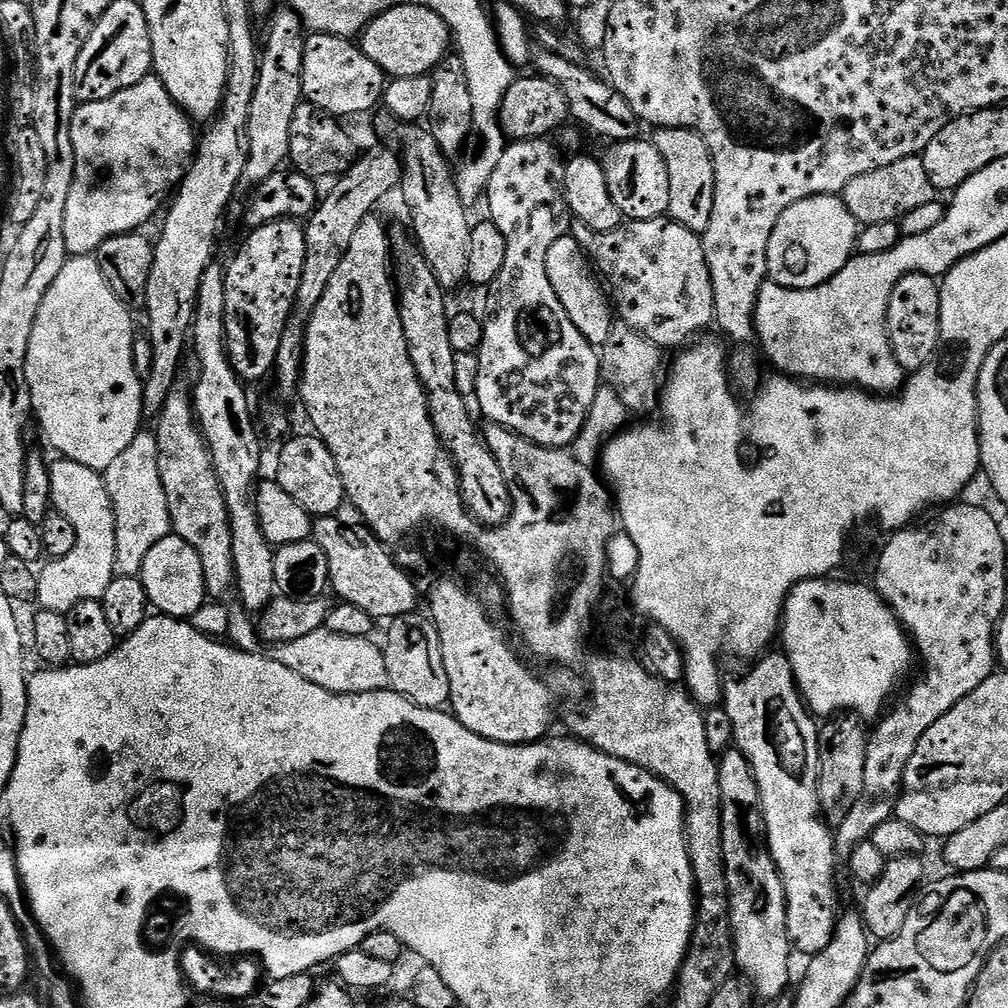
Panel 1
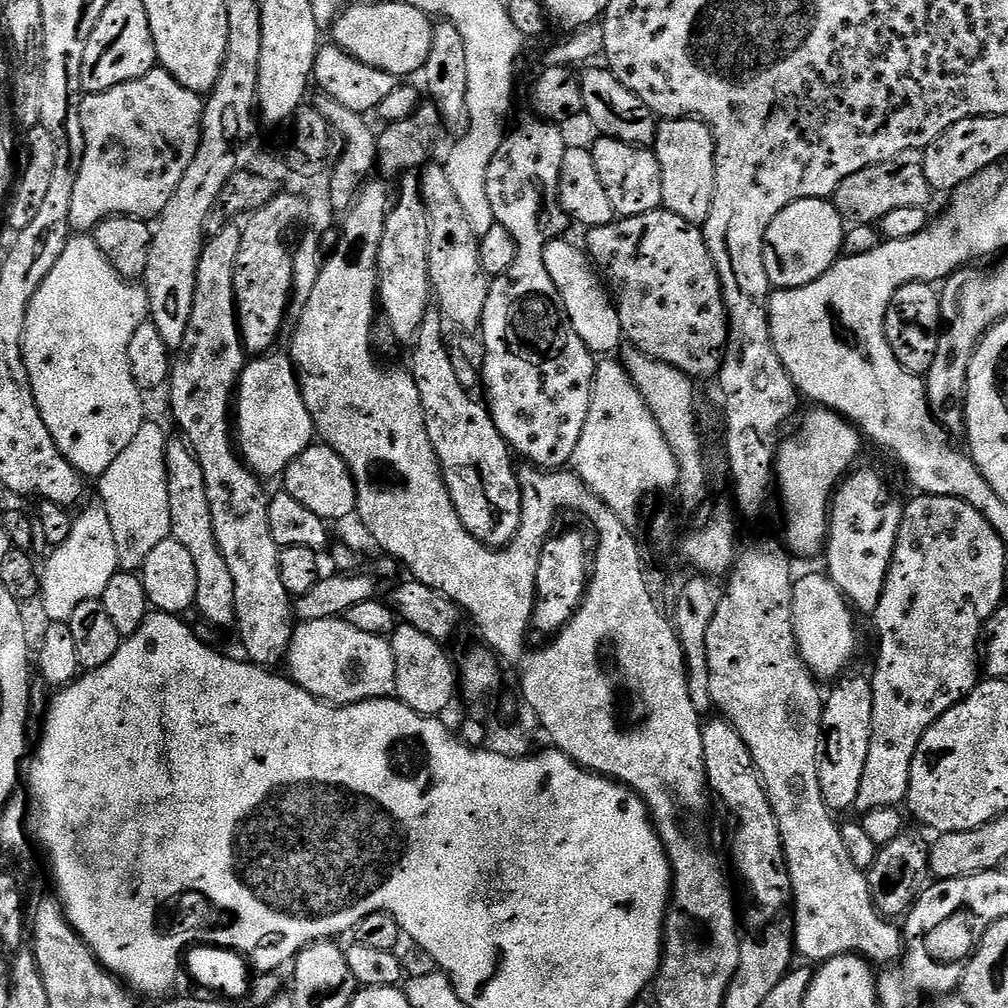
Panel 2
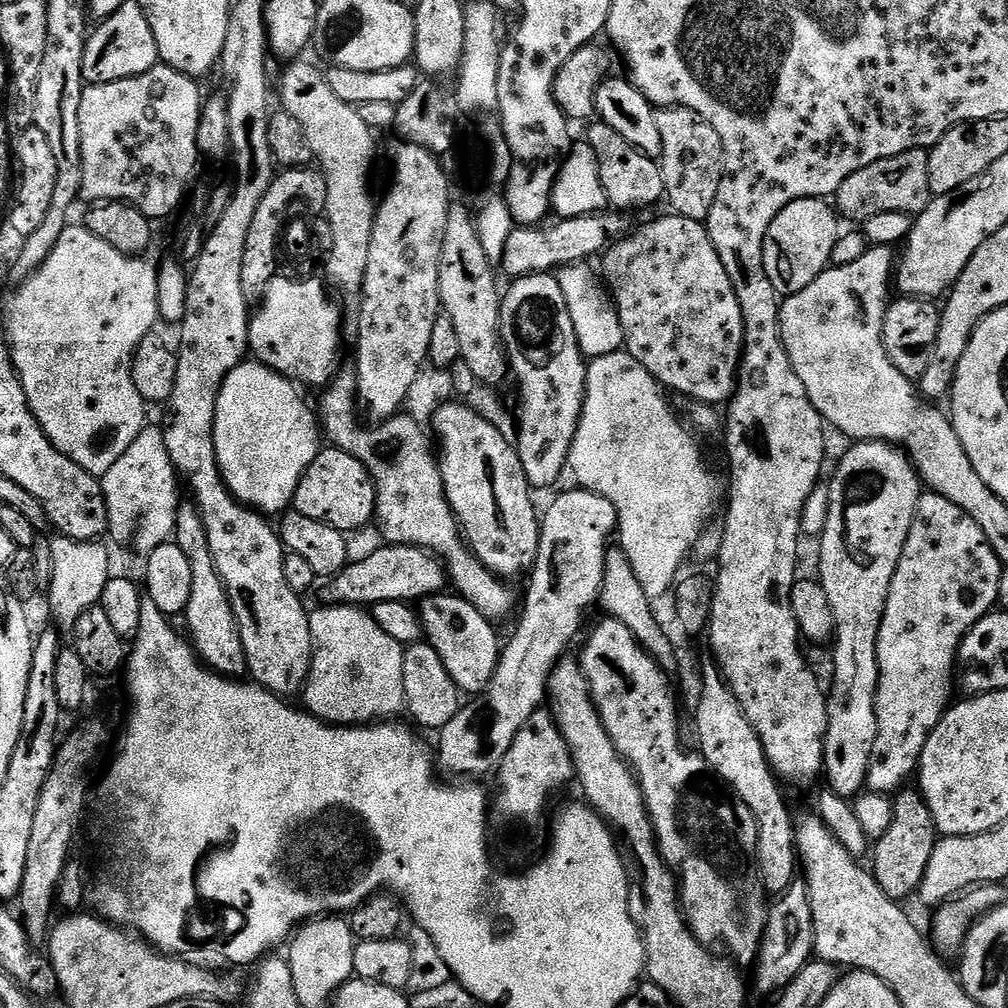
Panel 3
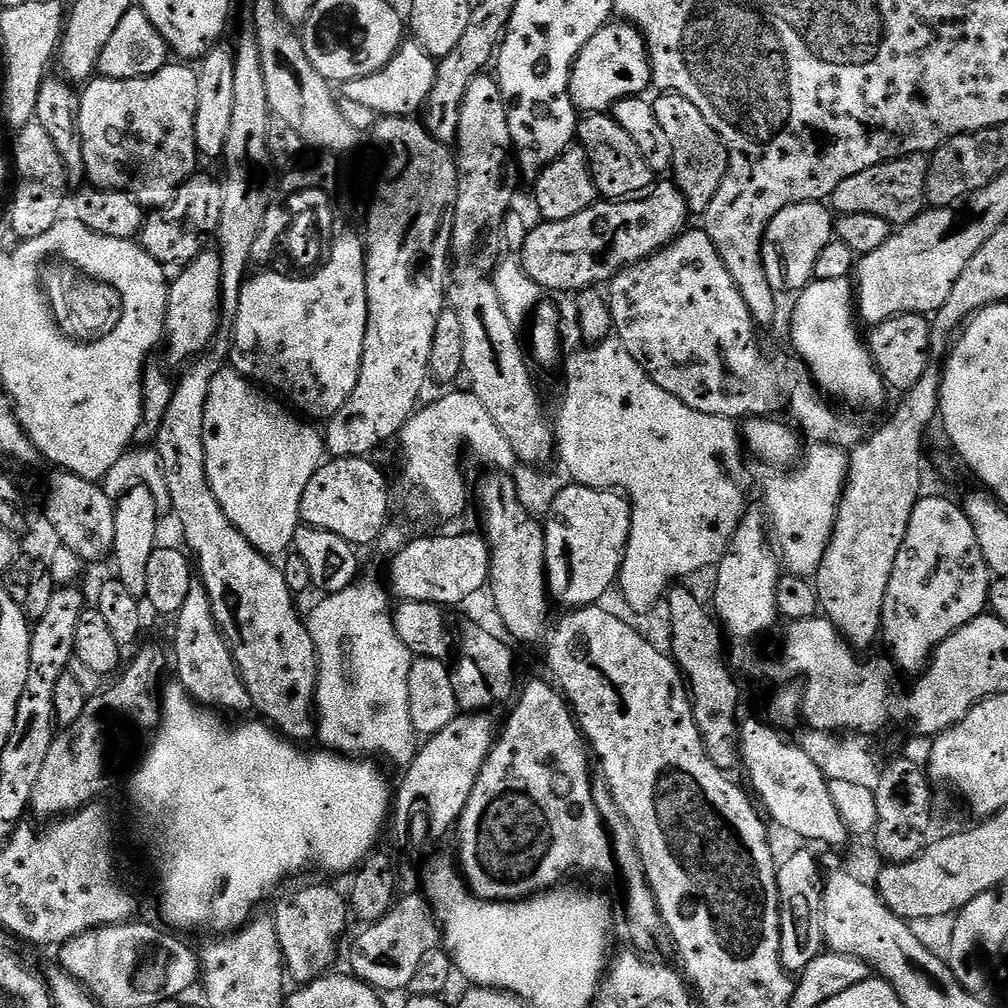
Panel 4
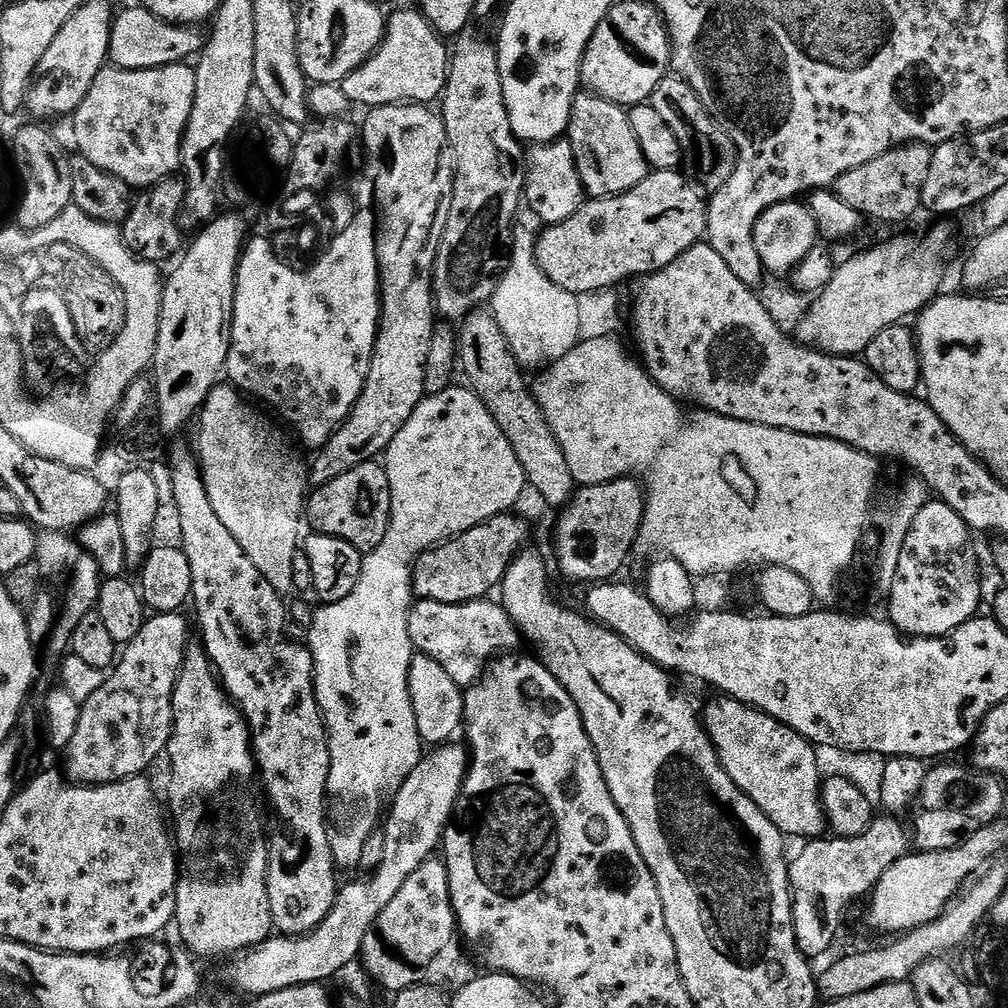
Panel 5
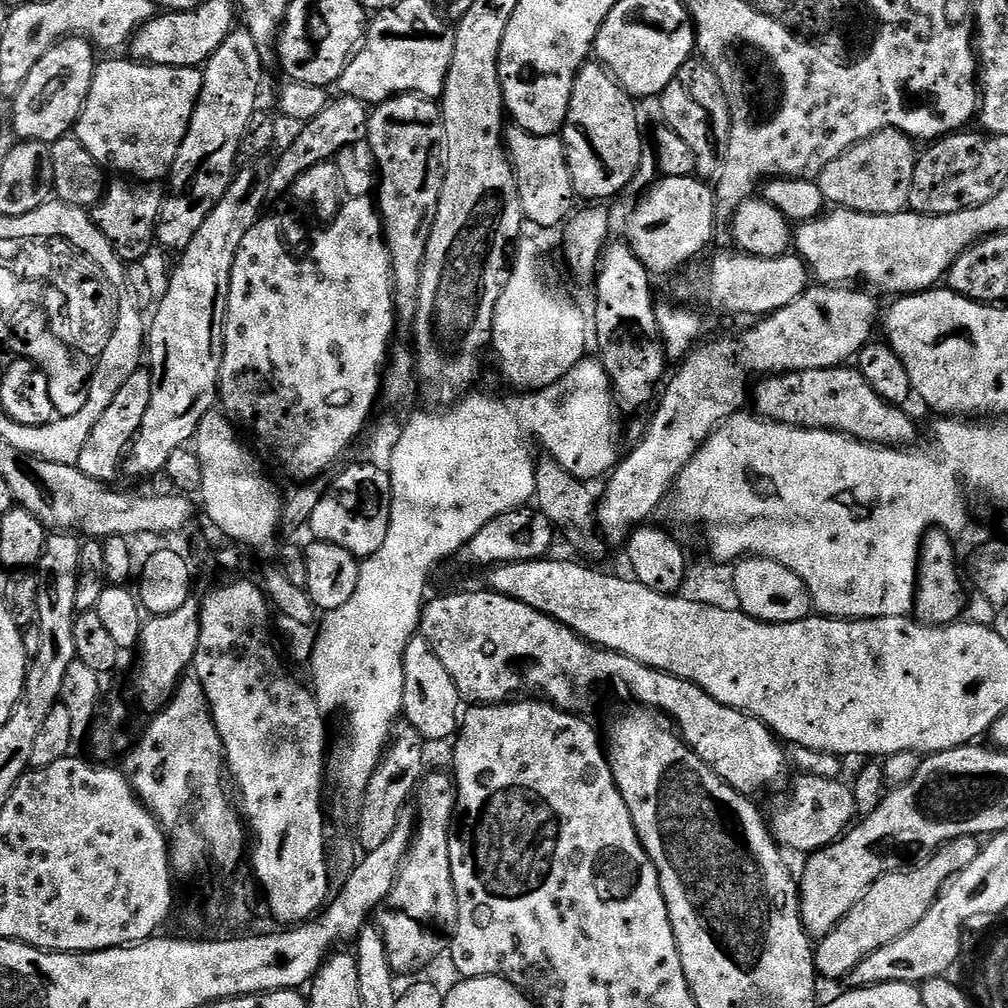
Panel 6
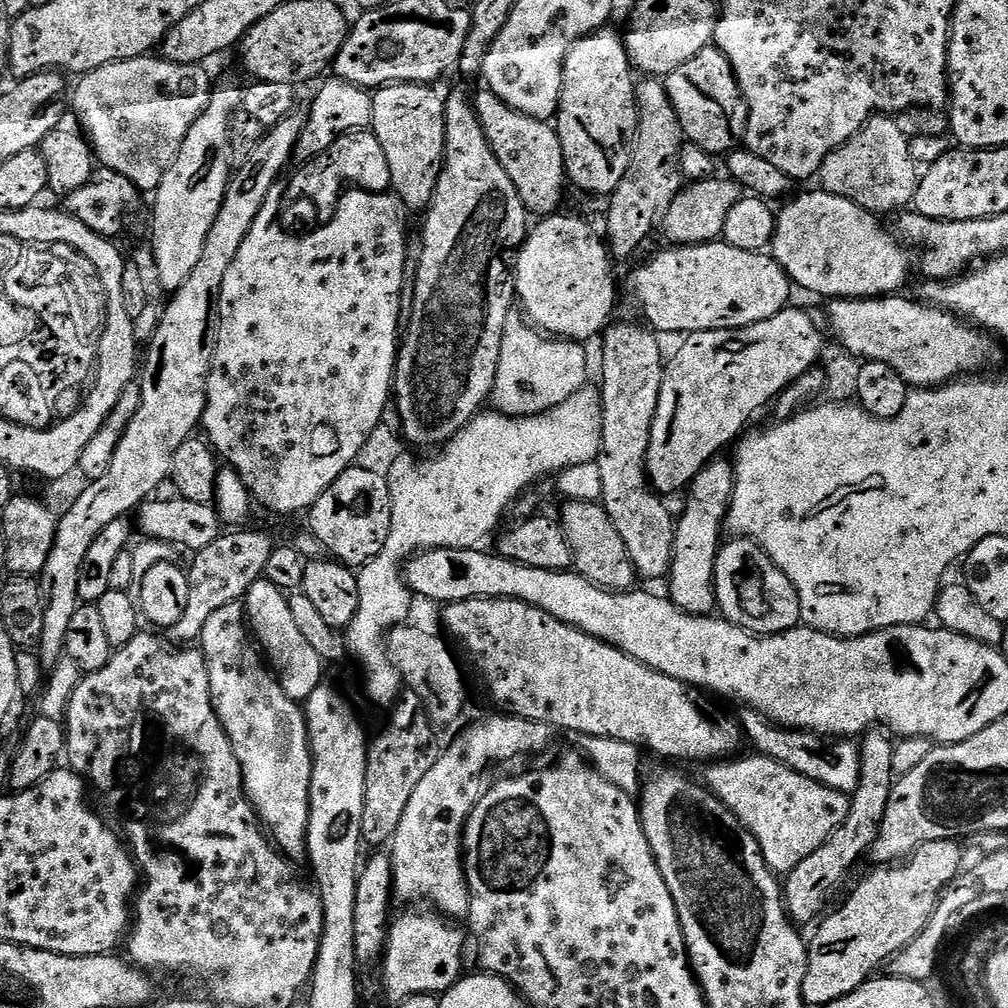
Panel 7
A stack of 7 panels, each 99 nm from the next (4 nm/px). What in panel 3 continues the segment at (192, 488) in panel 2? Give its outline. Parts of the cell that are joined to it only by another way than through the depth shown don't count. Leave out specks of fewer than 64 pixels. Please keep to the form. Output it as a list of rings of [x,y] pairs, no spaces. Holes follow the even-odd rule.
[[[184,502],[178,508],[174,542],[190,561],[190,602],[182,613],[182,620],[188,623],[187,635],[196,655],[207,667],[220,673],[221,676],[243,677],[248,672],[248,663],[246,650],[242,646],[242,634],[238,630],[238,622],[234,618],[234,606],[230,606],[226,586],[214,566],[214,554],[210,554],[206,526],[195,503]]]

